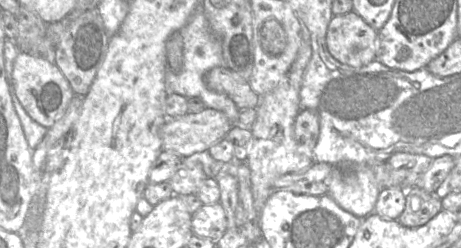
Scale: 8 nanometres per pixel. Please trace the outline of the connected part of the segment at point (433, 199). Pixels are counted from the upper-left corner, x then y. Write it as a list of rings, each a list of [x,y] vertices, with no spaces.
[[[411,187],[405,195],[405,209],[397,219],[405,227],[423,226],[442,210],[441,197],[436,192]]]

